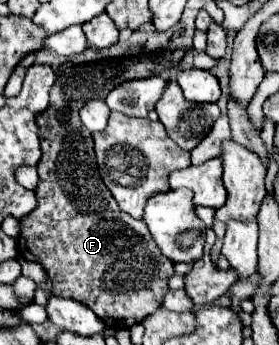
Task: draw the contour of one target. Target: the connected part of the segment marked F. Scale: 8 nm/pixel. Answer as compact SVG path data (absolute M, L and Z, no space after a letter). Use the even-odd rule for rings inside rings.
M158 49L158 51L148 51L148 53L138 53L138 55L132 55L132 57L122 57L122 59L104 59L104 61L94 61L94 63L86 63L84 65L74 65L74 67L68 67L68 75L58 75L52 91L50 91L50 105L46 111L42 111L38 117L36 117L36 125L38 125L38 133L40 133L40 149L42 149L42 159L38 161L38 177L42 175L42 181L38 181L38 187L36 187L36 199L38 199L38 205L32 213L28 213L30 217L36 217L36 219L26 219L22 217L20 221L20 235L18 235L18 253L30 261L38 261L44 269L46 269L46 275L50 277L52 285L54 285L54 293L58 297L68 297L68 299L74 299L74 301L80 301L84 303L86 307L90 307L104 323L106 327L112 327L112 329L124 329L124 327L130 327L130 325L136 325L140 321L144 321L148 315L152 315L164 301L164 295L168 293L168 279L174 275L174 263L168 261L166 257L162 257L160 249L154 245L150 233L148 233L148 227L142 219L134 219L130 217L128 213L122 213L118 209L118 203L114 201L112 193L106 189L106 185L102 183L100 179L100 173L96 169L96 161L94 161L94 145L92 145L92 135L86 133L82 129L82 123L80 123L80 117L78 117L78 111L80 107L86 103L86 99L90 97L100 97L104 99L114 87L122 85L124 81L132 81L132 79L146 79L146 77L152 77L152 75L164 75L164 73L170 73L172 69L176 69L176 65L180 65L180 61L184 59L184 55L188 53L188 49Z

